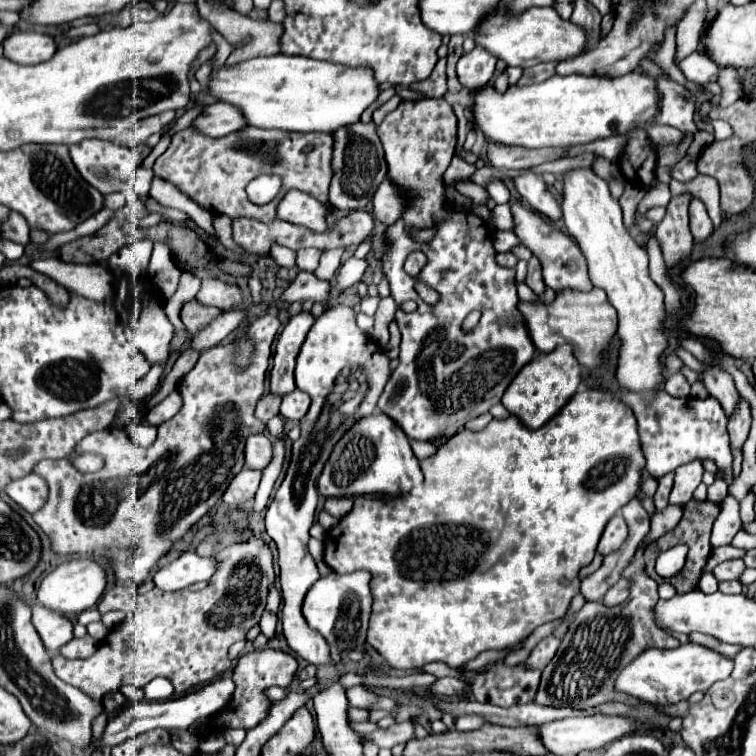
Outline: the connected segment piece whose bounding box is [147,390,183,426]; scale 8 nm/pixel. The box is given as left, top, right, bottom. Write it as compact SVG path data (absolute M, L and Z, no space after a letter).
M173 391L169 394L161 404L157 404L153 410L147 412L147 422L153 424L153 426L159 426L163 424L165 420L173 418L175 414L179 412L182 407L182 398L178 391Z

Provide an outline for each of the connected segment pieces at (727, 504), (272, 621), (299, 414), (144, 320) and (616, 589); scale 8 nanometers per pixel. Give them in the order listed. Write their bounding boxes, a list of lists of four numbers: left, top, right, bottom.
[[711,496,741,548],[259,610,277,640],[279,390,311,422],[127,300,173,366],[603,578,631,606]]

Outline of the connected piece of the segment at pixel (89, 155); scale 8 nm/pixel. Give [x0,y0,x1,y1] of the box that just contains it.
[71,140,141,194]

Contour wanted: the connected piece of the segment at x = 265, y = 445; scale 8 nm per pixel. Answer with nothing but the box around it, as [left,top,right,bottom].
[245,434,273,470]

